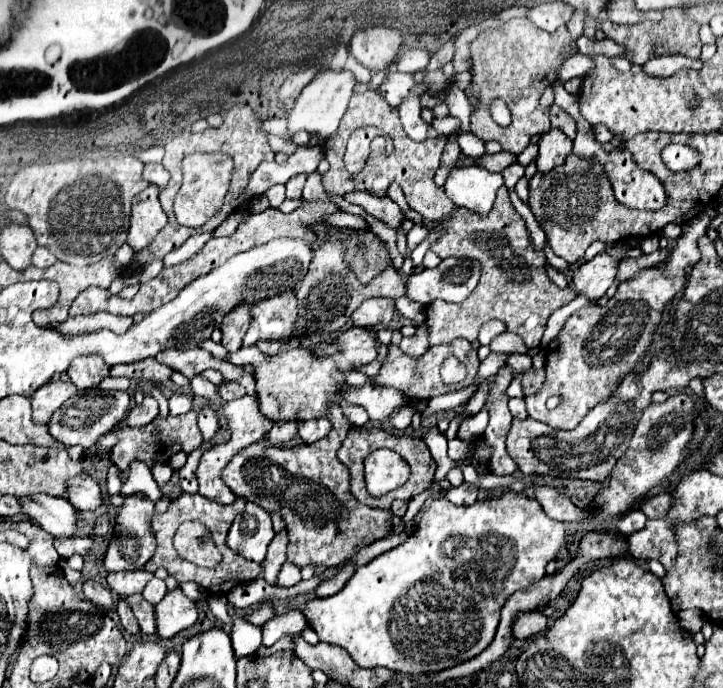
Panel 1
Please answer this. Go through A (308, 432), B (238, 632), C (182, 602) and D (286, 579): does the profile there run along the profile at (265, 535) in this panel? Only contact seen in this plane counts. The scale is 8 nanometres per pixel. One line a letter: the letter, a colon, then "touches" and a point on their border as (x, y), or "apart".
A: apart
B: apart
C: apart
D: apart

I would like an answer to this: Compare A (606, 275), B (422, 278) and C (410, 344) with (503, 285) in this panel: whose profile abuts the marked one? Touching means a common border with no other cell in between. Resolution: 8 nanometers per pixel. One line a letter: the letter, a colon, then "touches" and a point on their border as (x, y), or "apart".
A: touches (574, 289)
B: touches (475, 287)
C: touches (428, 333)

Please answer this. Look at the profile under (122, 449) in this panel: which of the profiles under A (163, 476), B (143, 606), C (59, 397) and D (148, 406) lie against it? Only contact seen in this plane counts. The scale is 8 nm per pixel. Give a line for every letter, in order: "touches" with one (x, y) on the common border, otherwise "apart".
A: touches (160, 463)
B: apart
C: apart
D: touches (141, 426)

